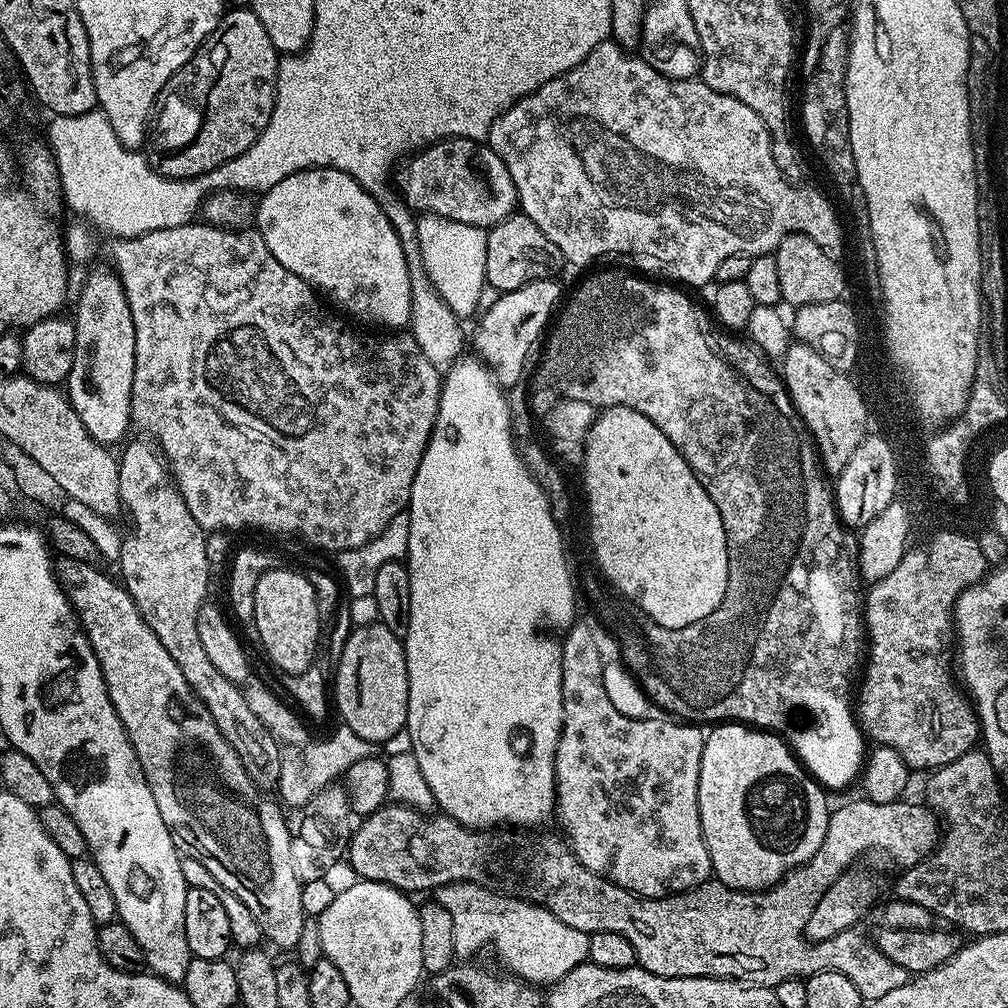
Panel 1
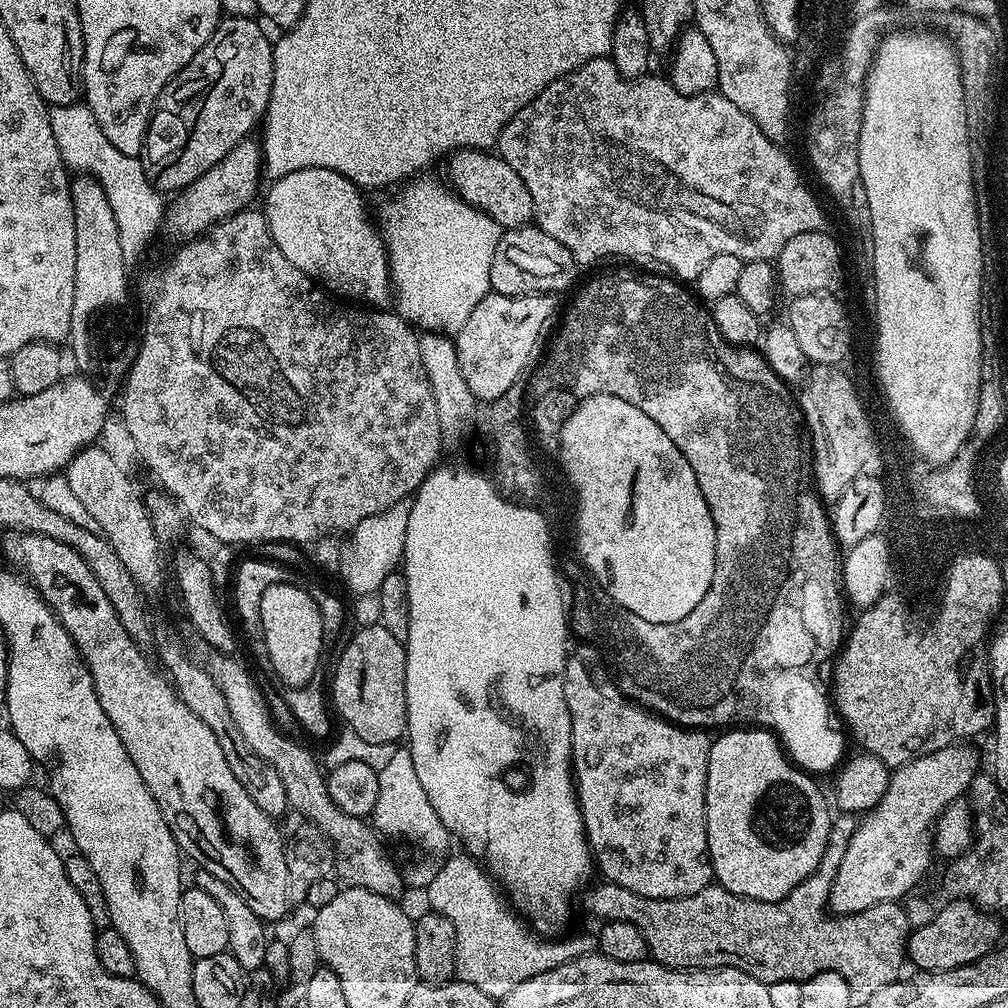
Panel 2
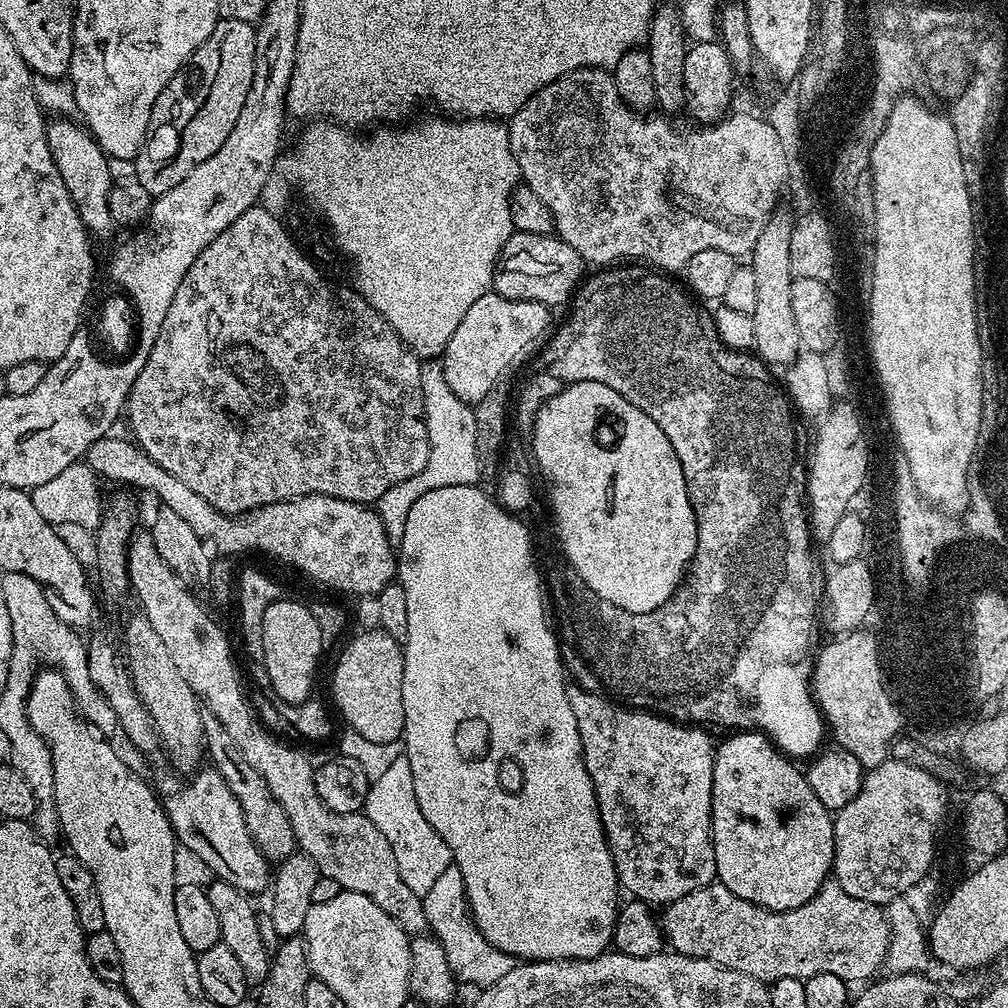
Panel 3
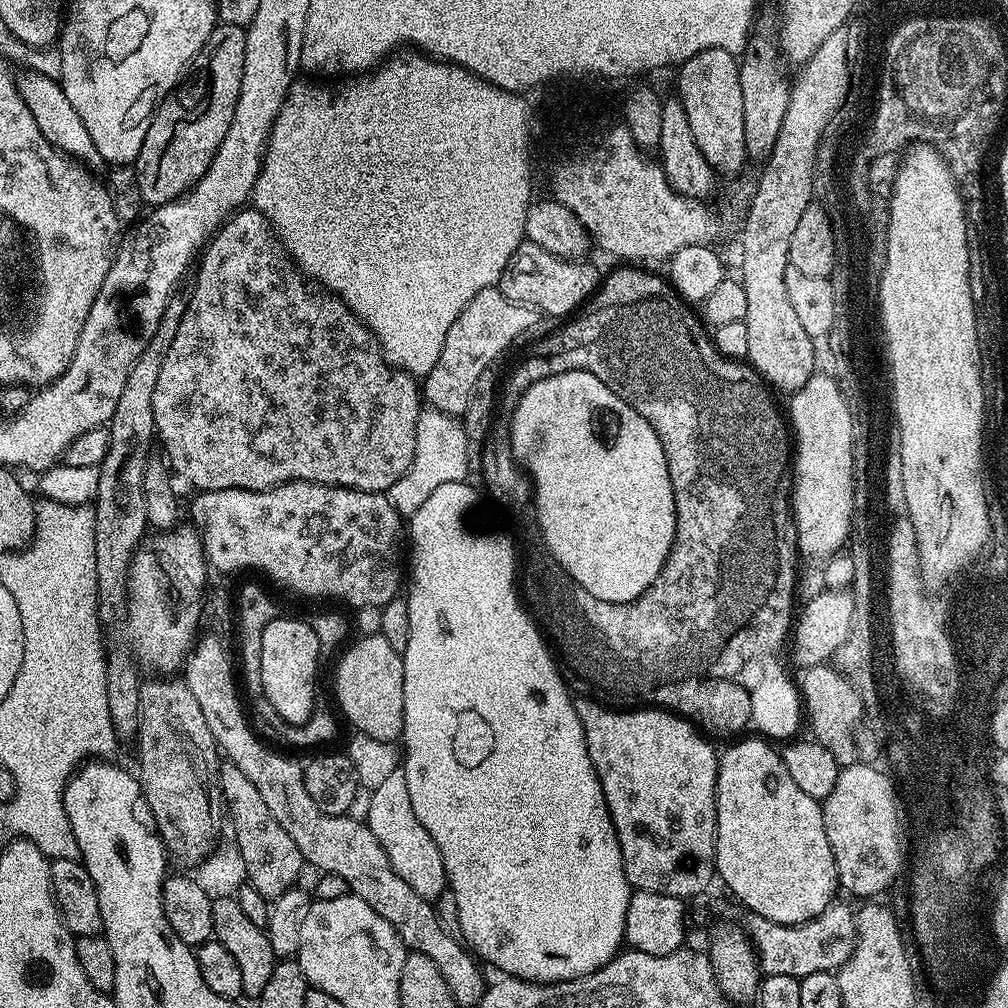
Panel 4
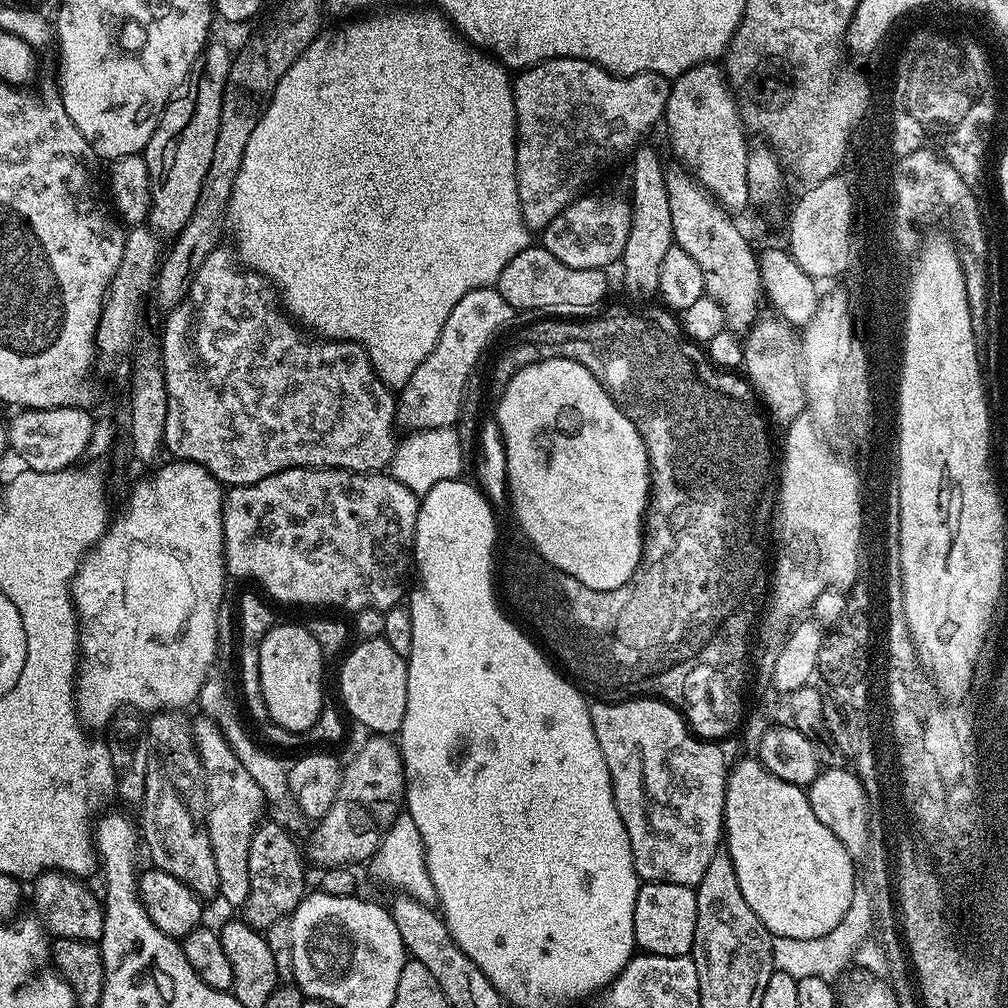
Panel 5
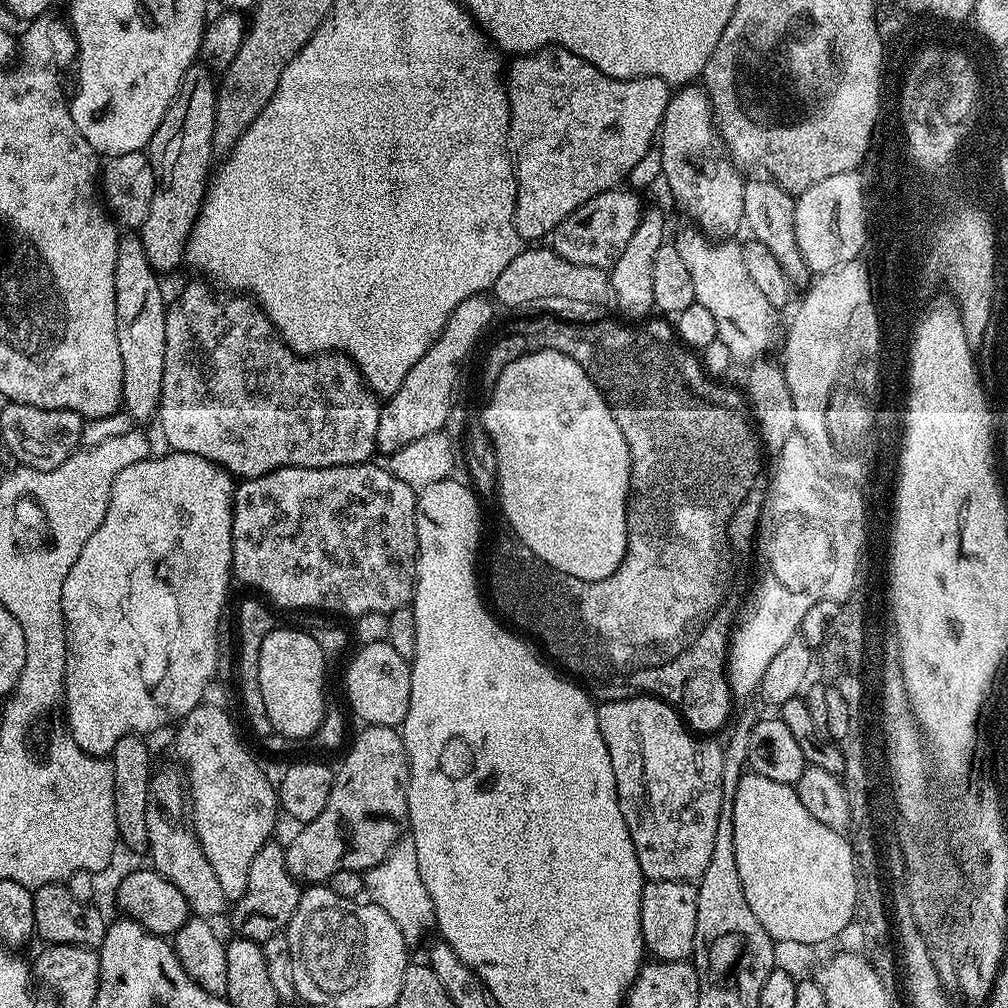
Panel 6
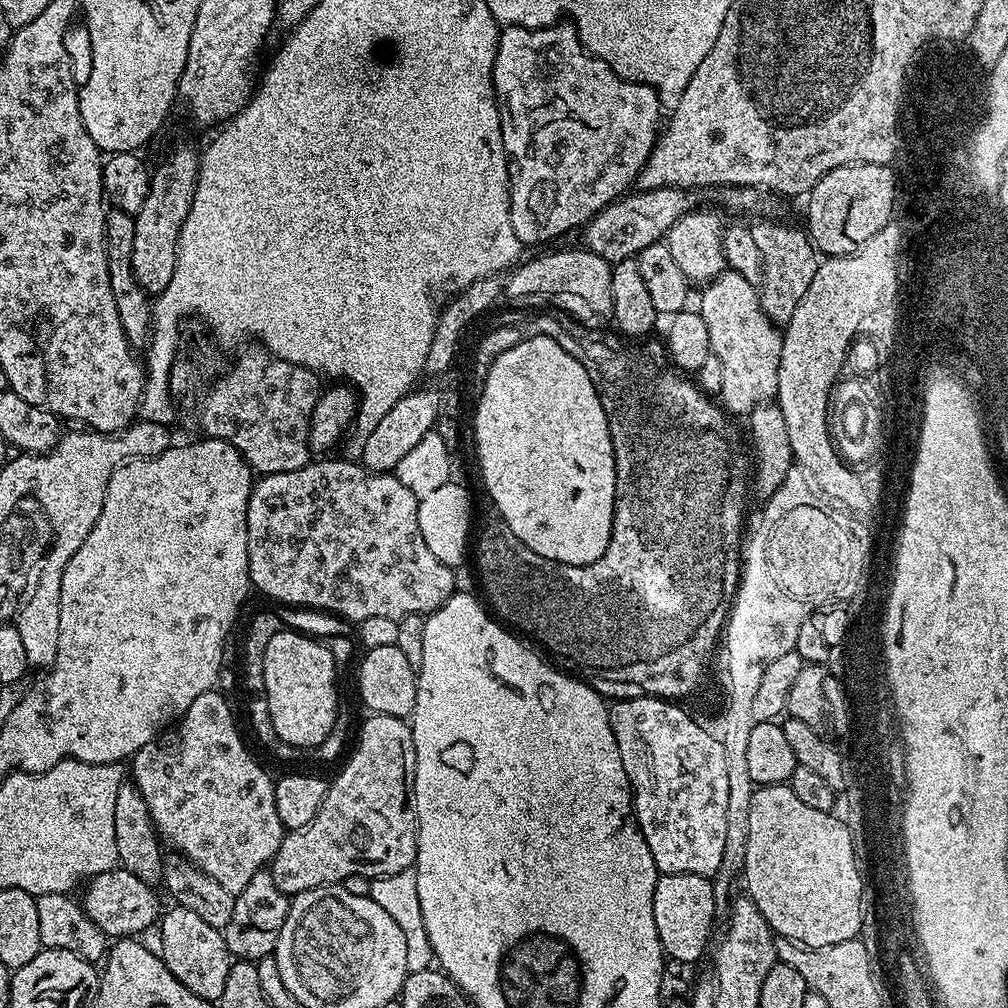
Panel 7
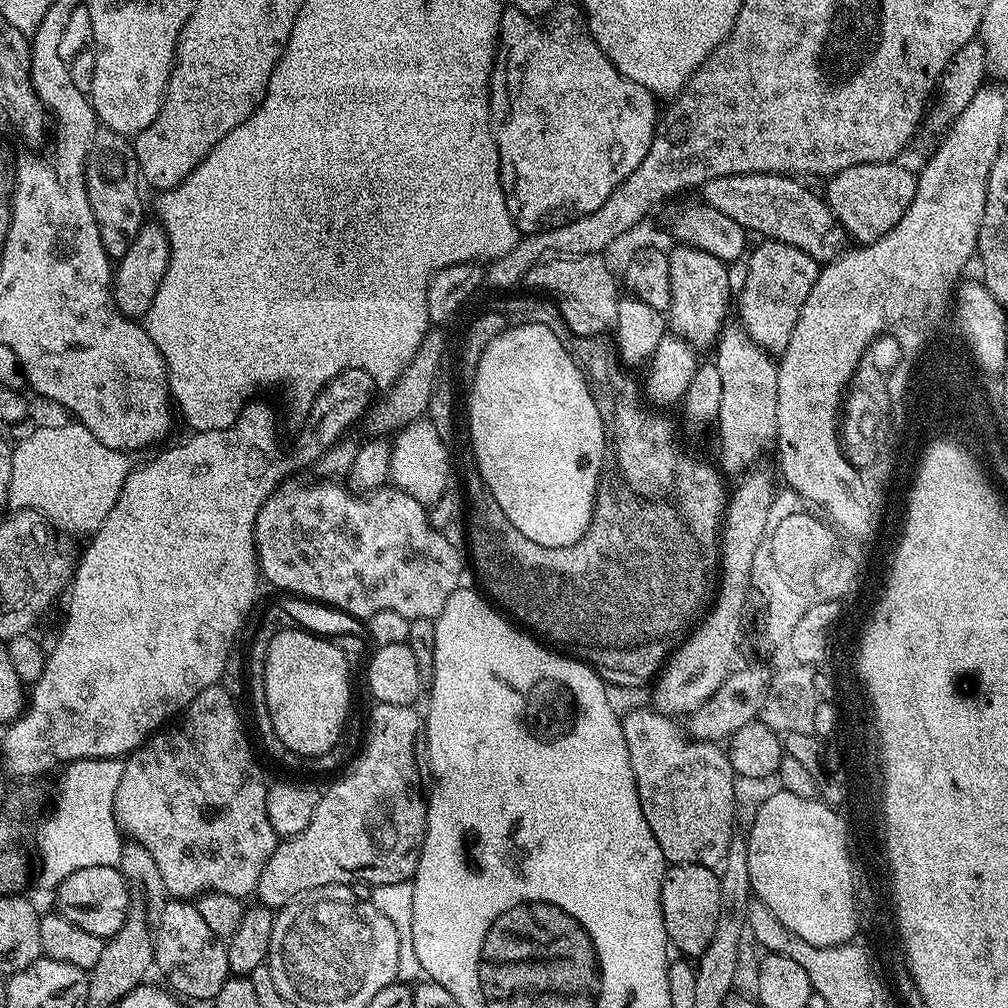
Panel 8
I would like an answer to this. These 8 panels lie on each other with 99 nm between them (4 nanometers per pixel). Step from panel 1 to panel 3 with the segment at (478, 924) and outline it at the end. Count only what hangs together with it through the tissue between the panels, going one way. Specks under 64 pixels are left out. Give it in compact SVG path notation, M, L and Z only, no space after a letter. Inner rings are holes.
M454 864L433 883L432 889L428 890L421 900L429 931L442 942L450 970L461 985L470 984L478 986L477 988L485 988L510 972L516 963L515 957L486 942L485 936L477 930L471 912L468 911L462 874Z

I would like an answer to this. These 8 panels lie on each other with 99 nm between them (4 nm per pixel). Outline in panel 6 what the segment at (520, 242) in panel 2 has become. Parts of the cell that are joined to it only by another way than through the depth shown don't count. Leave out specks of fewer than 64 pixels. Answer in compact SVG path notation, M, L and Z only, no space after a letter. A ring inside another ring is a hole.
M528 246L520 251L514 262L510 262L510 266L506 266L506 270L502 270L502 274L498 274L490 292L497 305L505 304L508 308L516 308L519 304L545 304L549 313L559 313L561 308L562 311L569 312L564 314L573 321L591 322L605 319L607 312L604 311L608 304L610 308L612 300L612 281L603 268L578 266L548 246Z

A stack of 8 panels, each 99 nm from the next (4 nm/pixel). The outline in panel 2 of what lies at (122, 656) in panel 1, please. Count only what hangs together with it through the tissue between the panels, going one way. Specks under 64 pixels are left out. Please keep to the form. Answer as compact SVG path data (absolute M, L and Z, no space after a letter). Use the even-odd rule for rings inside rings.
M34 532L8 534L4 540L4 556L10 563L17 564L12 565L17 569L25 568L20 570L26 573L30 583L40 591L40 597L52 607L64 629L71 634L80 657L88 665L106 718L110 718L114 730L118 730L118 738L122 738L130 762L138 766L142 782L146 782L150 794L154 794L154 802L158 802L158 810L162 810L162 818L166 818L181 853L200 864L196 866L203 871L214 874L214 878L222 878L222 882L230 885L261 920L282 919L288 912L290 897L284 857L286 840L276 829L277 821L254 806L254 798L250 798L250 794L242 790L242 782L234 778L234 770L230 770L230 762L226 762L226 754L222 754L222 746L218 746L218 738L214 738L210 726L180 701L171 679L155 663L152 665L140 653L143 652L141 645L126 634L110 598L106 598L102 586L98 586L98 578L90 574L90 566L86 566L70 546Z

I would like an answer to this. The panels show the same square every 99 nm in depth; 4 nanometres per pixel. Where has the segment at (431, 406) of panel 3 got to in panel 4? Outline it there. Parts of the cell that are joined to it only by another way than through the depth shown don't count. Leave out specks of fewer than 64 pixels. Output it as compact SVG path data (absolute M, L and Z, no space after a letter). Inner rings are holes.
M425 407L418 418L418 430L414 434L414 462L387 490L388 501L395 506L402 518L410 518L446 482L464 482L467 478L466 430L457 417Z

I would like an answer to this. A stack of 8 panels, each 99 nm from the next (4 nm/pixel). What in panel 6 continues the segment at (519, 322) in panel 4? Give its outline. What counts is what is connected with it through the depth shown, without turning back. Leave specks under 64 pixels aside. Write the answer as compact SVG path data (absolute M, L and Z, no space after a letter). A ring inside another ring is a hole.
M481 294L466 298L452 311L440 337L430 350L426 350L426 354L422 354L422 358L418 358L418 362L414 362L410 374L402 378L402 386L398 386L398 390L387 397L381 407L376 435L377 453L391 454L402 450L402 446L410 446L414 438L426 438L426 434L445 431L444 423L454 405L452 395L456 392L456 379L460 376L459 364L471 354L476 339L491 322L492 308L493 301Z

